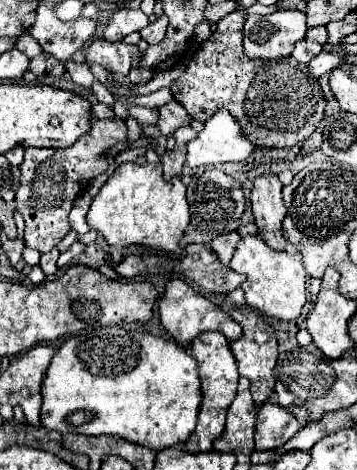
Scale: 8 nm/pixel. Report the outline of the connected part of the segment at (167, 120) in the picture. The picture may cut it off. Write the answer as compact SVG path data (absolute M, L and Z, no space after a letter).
M169 101L167 105L163 105L163 107L159 109L159 117L161 117L161 119L159 119L157 127L159 127L159 131L161 131L163 137L167 137L167 135L171 135L175 129L191 123L191 117L187 115L185 107L183 107L181 103L177 103L177 101Z

